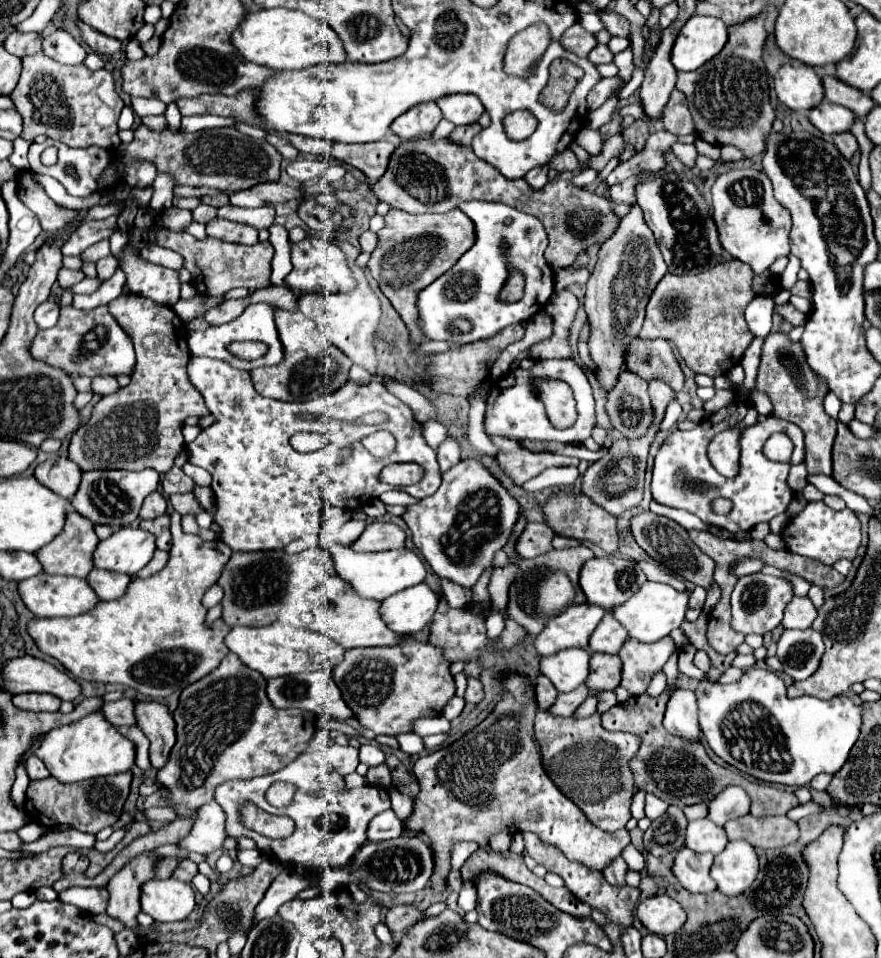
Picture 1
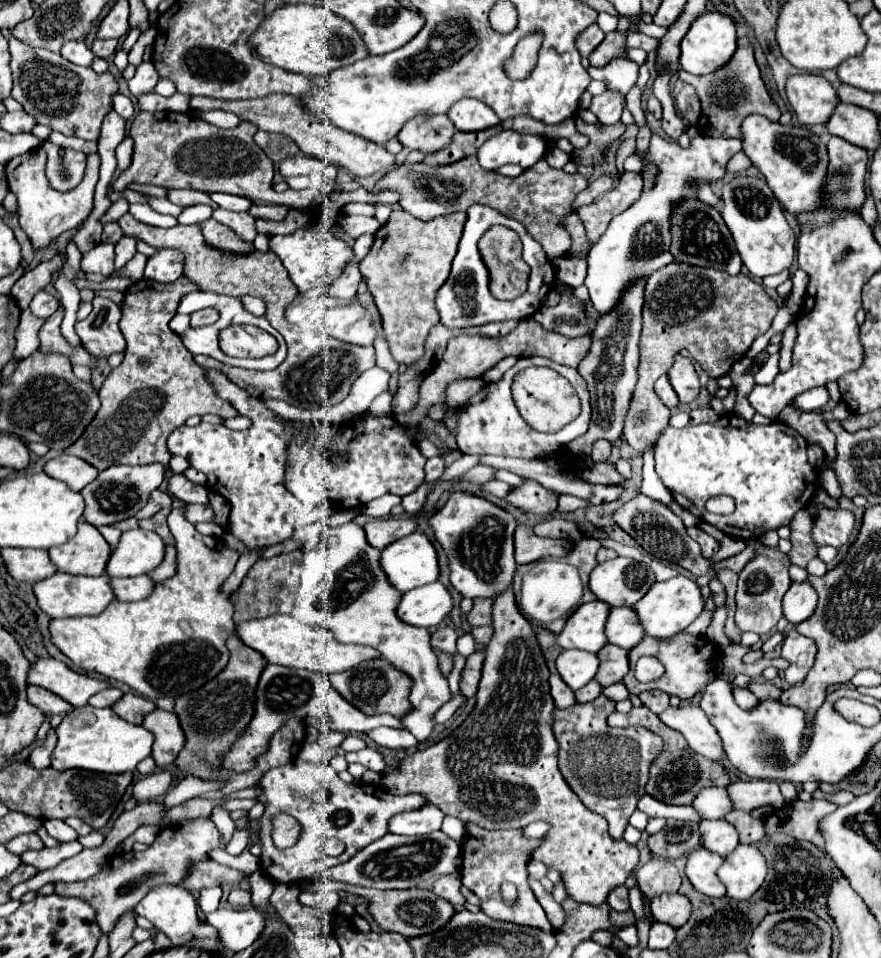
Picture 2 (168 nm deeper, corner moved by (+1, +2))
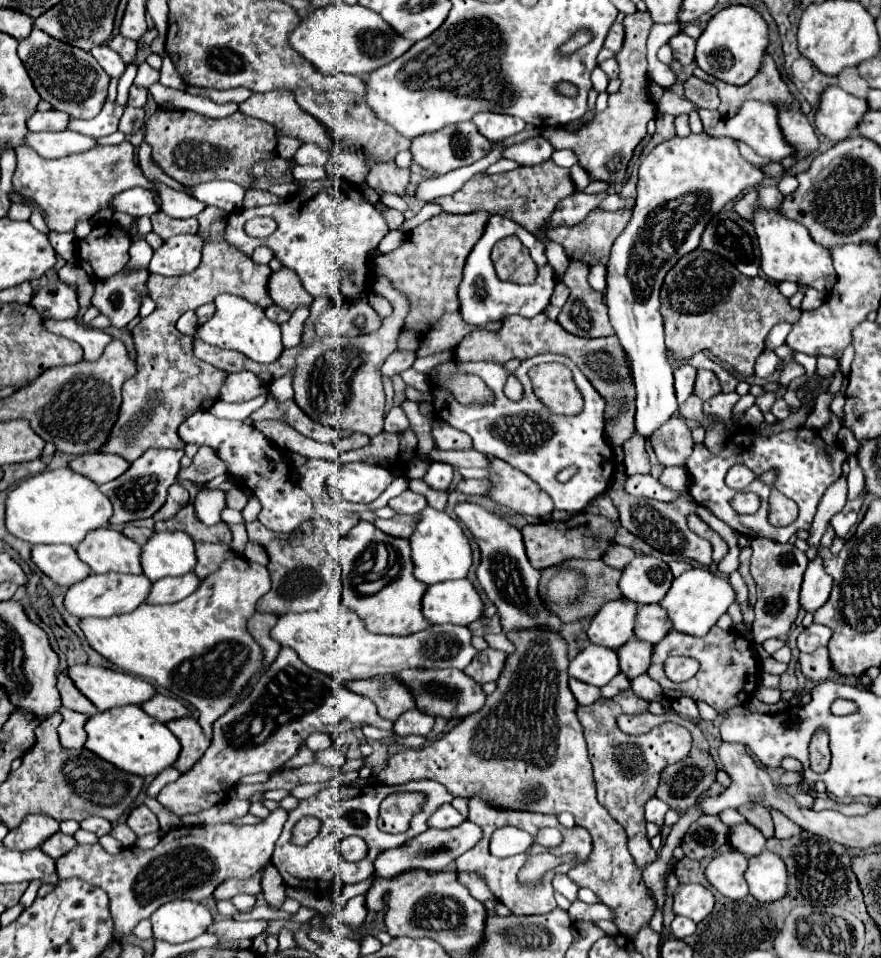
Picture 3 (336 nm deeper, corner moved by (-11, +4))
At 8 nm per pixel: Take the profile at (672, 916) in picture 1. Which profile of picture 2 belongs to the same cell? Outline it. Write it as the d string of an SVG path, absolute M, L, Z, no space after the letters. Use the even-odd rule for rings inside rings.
M662 893L654 899L650 899L650 911L656 921L668 923L674 929L678 929L688 921L688 917L692 913L692 905L680 893Z

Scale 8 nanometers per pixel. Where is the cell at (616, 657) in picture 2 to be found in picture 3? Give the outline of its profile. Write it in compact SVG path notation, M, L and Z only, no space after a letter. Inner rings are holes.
M630 639L626 645L622 645L618 649L620 671L624 671L624 675L628 675L630 679L646 673L648 665L652 661L652 649L654 649L654 645L648 641Z

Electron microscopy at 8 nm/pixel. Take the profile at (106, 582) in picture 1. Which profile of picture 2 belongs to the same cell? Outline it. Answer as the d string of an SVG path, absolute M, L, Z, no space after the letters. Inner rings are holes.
M140 575L136 579L110 577L110 583L112 583L112 591L118 601L140 601L140 599L148 597L154 587L150 577L146 577L146 575Z

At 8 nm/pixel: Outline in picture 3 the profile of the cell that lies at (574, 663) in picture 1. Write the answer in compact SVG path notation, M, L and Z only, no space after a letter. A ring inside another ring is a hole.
M588 645L582 653L576 655L576 659L570 661L568 673L570 677L580 679L588 685L604 687L608 681L612 681L614 675L620 673L618 655L614 649L604 649L602 645Z

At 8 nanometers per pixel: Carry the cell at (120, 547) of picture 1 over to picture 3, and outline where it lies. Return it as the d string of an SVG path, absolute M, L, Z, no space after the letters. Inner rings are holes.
M162 531L142 547L142 567L150 581L180 577L196 567L196 547L188 533Z

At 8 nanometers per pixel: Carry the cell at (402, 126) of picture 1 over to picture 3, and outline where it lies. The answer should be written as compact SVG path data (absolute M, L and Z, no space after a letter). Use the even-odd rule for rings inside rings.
M466 121L466 123L458 123L458 125L448 125L448 127L440 129L440 131L436 131L436 133L430 133L430 135L416 137L412 141L410 153L412 153L414 163L420 165L422 169L426 169L430 173L436 173L436 175L444 175L444 173L454 171L458 167L476 163L490 149L492 149L492 143L480 135L478 127L472 121Z

